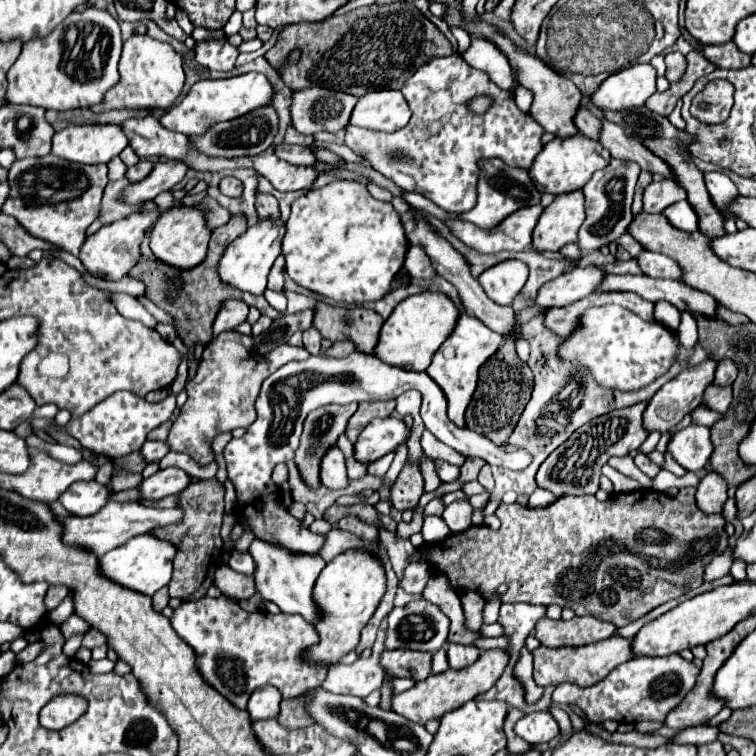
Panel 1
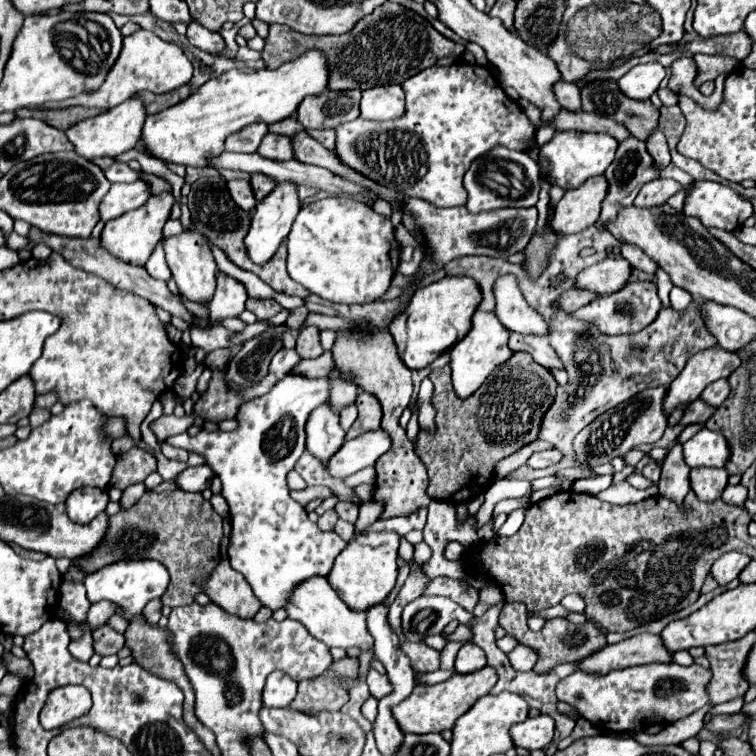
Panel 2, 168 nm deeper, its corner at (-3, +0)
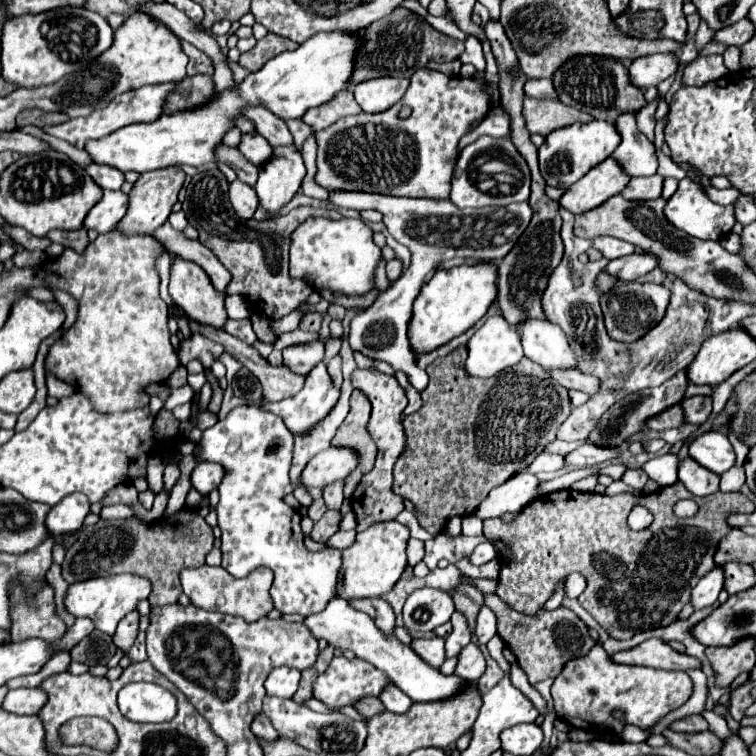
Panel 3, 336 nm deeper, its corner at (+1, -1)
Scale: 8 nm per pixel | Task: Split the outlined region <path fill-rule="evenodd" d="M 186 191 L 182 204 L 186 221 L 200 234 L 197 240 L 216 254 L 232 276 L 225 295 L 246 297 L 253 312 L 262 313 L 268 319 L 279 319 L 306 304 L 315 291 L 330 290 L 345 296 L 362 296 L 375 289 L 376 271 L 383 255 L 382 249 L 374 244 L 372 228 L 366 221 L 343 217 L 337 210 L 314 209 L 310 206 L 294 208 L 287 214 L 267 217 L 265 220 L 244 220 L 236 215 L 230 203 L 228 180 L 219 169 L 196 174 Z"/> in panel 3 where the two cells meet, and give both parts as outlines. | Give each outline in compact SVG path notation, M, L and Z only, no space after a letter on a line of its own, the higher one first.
M219 169L196 174L187 185L186 191L182 204L186 221L200 234L197 240L216 254L232 276L225 295L239 294L246 297L253 312L262 313L268 319L283 318L307 303L315 290L306 282L292 278L289 273L290 236L301 222L310 217L340 219L343 217L340 212L302 206L287 214L267 217L265 220L244 220L236 215L230 203L228 180Z
M310 217L290 236L289 273L318 292L330 290L345 296L368 294L375 289L376 271L383 259L382 249L374 244L372 236L372 228L360 218Z

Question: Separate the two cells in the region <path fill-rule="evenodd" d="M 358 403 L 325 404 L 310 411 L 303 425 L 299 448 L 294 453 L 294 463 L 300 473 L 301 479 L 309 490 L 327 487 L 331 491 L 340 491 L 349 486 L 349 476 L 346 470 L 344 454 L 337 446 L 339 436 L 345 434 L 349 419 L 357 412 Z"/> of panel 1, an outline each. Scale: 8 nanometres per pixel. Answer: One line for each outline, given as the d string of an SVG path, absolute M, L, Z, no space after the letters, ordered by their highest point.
M355 402L350 404L325 404L314 409L314 411L310 411L305 418L299 448L294 453L294 463L296 463L301 479L309 487L309 490L316 490L322 486L320 478L322 457L325 457L330 446L337 446L339 436L345 434L349 419L357 412L357 409L358 403Z
M330 446L325 457L322 457L320 478L322 486L331 491L340 491L349 486L344 454L338 446Z

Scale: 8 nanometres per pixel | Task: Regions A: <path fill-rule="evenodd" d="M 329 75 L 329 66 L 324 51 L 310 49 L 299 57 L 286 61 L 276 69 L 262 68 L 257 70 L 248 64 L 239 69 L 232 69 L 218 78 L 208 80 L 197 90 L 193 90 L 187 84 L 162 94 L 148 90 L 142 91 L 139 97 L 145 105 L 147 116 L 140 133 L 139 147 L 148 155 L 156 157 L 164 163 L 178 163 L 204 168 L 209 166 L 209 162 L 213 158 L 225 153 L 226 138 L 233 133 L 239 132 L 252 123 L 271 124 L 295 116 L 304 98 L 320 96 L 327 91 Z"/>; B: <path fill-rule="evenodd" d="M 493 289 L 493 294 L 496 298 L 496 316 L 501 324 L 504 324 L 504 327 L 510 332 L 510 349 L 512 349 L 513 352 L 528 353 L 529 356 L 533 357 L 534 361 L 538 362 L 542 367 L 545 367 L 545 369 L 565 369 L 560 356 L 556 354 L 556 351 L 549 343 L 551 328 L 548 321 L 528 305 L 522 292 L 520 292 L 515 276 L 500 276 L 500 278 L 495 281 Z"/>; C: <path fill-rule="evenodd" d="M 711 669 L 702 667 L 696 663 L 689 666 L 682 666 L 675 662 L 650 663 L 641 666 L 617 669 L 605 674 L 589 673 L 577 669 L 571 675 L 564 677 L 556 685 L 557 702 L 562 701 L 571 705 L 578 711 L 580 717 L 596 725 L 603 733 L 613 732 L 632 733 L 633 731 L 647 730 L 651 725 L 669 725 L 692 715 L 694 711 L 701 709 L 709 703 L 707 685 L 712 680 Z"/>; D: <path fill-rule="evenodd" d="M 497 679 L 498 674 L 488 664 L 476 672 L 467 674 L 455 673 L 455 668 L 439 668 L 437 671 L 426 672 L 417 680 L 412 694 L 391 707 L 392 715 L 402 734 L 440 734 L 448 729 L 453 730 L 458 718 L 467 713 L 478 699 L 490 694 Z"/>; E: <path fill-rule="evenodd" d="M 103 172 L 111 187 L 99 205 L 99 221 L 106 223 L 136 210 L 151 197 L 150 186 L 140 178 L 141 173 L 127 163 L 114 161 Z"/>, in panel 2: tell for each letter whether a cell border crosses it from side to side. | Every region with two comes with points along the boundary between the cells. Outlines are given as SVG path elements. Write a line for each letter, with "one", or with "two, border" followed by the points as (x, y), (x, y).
A: two, border (193, 91), (172, 106), (147, 114)
B: two, border (510, 332), (545, 336), (548, 338)
C: one
D: two, border (454, 674), (443, 681), (432, 684), (417, 684)
E: two, border (140, 178), (132, 182), (111, 184)

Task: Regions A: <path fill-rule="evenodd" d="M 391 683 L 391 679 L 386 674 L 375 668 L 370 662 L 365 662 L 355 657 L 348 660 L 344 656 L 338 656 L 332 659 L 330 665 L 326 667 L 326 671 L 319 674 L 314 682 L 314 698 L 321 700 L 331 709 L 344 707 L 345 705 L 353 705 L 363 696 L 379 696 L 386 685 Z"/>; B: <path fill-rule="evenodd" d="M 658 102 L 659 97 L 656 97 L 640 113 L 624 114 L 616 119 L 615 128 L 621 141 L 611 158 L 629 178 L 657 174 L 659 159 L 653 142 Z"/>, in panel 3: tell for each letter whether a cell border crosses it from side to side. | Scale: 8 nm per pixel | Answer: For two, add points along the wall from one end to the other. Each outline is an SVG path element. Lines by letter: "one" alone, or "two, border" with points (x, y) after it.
A: one
B: two, border (636, 113), (636, 126), (652, 142)

